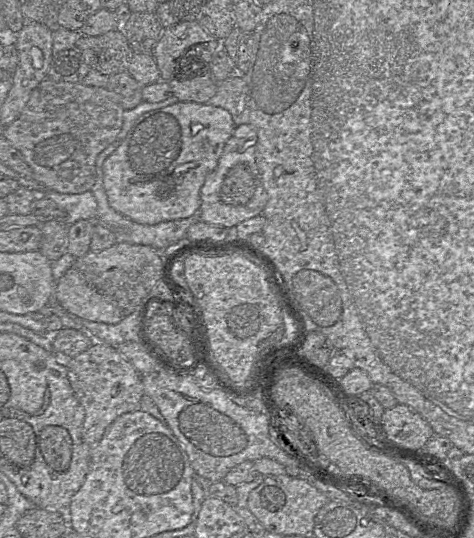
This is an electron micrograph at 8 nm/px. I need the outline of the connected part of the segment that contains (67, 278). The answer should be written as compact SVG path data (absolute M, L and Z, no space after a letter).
M71 267L57 281L54 298L67 312L84 320L105 324L118 324L123 318L116 305L99 293L76 269Z

